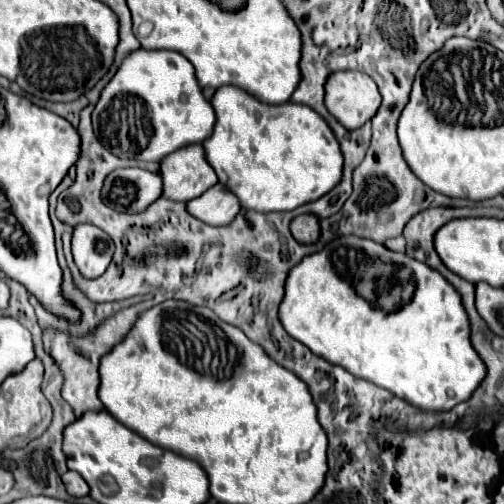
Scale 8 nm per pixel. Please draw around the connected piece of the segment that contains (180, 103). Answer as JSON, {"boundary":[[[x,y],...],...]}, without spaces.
{"boundary":[[[132,51],[120,65],[118,73],[104,87],[100,101],[92,113],[94,133],[98,141],[114,155],[140,159],[140,161],[162,161],[166,155],[174,153],[180,147],[202,143],[214,131],[216,115],[210,101],[202,95],[192,63],[176,51]]]}

